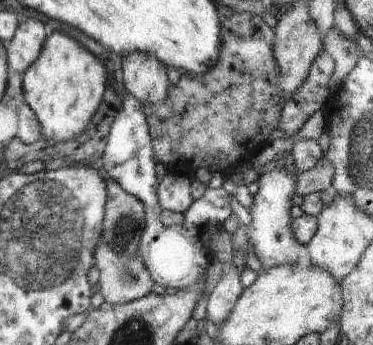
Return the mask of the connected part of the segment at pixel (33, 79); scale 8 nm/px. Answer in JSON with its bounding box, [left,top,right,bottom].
[23,32,107,144]

